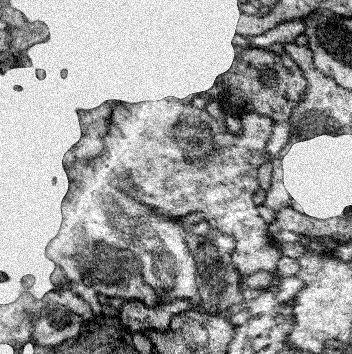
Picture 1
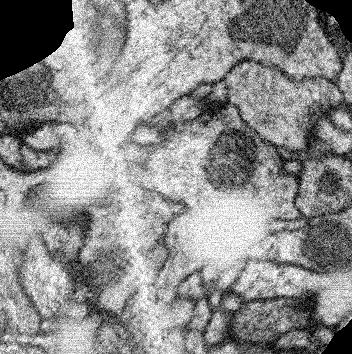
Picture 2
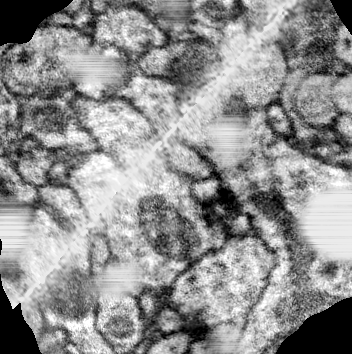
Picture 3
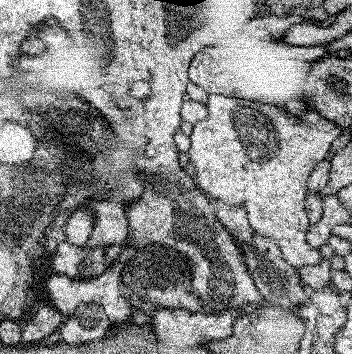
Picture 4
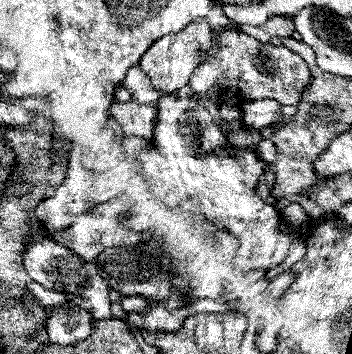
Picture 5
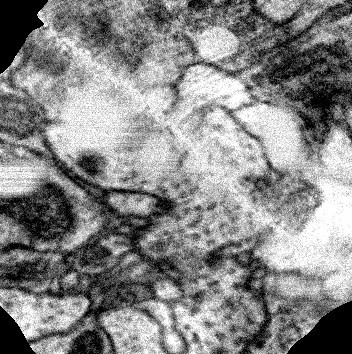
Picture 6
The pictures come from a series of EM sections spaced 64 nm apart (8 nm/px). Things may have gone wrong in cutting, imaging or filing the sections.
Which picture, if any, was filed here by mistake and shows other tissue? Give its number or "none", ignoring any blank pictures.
6

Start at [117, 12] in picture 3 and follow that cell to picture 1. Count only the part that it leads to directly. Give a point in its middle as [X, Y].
[133, 316]

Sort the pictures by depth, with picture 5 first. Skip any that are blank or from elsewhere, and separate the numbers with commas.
5, 1, 4, 2, 3

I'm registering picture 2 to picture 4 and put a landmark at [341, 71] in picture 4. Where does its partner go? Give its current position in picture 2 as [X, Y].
[343, 174]

